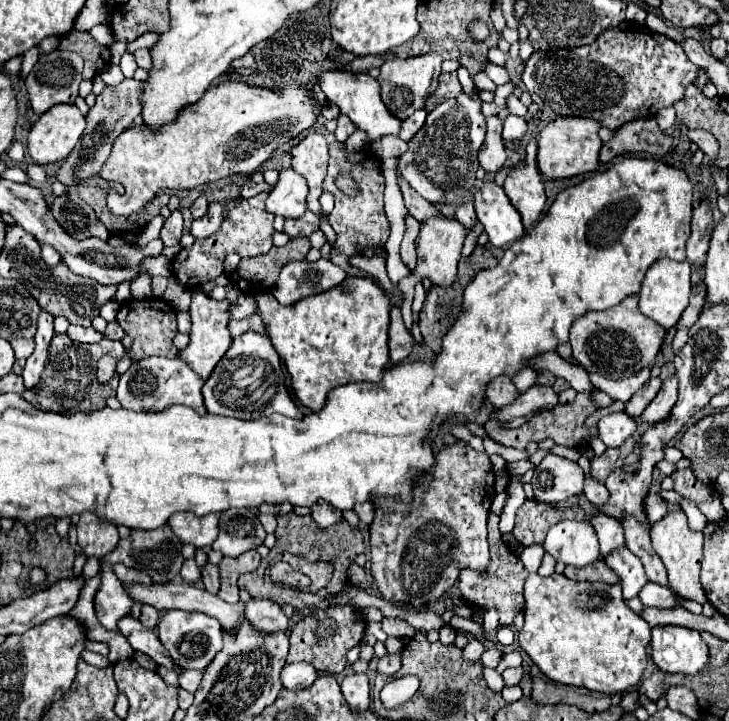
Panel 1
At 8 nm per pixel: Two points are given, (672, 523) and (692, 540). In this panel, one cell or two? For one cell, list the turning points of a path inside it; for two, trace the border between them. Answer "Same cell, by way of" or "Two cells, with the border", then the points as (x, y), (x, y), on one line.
Same cell, by way of (678, 538)

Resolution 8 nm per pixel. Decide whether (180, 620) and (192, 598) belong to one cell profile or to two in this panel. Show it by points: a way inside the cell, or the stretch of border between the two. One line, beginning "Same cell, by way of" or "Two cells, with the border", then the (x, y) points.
Two cells, with the border (160, 613), (171, 610), (186, 610), (189, 612), (206, 613), (206, 615), (210, 615), (210, 617), (215, 617), (221, 623), (223, 632)

